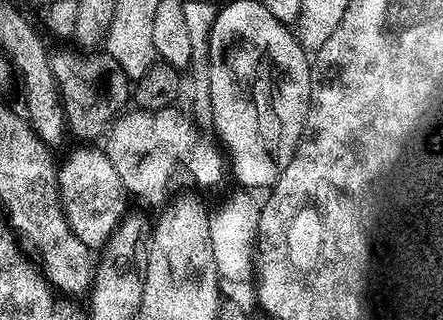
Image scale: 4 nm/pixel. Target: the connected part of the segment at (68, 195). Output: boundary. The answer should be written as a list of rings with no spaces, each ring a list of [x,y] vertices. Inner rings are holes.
[[[76,146],[80,147],[74,148],[58,163],[60,204],[74,237],[78,237],[78,241],[82,241],[82,245],[90,249],[100,249],[124,220],[129,210],[130,196],[122,185],[122,177],[118,177],[118,169],[110,165],[110,157],[99,146]]]

